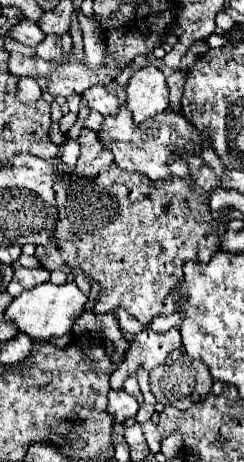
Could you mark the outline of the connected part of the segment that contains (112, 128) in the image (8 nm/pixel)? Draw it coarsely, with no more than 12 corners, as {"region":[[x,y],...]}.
{"region":[[126,106],[98,140],[126,172],[170,178],[174,150],[190,156],[208,132],[178,112],[142,126]]}

